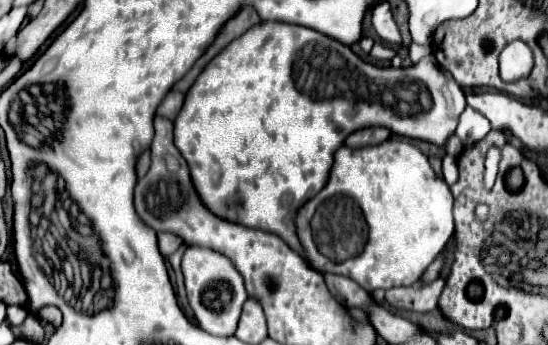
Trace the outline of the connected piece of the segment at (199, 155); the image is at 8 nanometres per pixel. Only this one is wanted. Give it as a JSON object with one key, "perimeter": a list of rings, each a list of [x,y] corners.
{"perimeter":[[[261,21],[257,25],[253,25],[251,29],[247,29],[241,37],[233,39],[221,53],[217,53],[207,65],[205,69],[199,73],[199,77],[195,79],[195,83],[189,87],[189,91],[185,93],[185,101],[183,107],[179,111],[179,115],[175,117],[173,125],[173,135],[175,135],[175,147],[179,149],[179,153],[183,155],[183,159],[189,165],[189,173],[195,185],[195,191],[199,193],[203,205],[207,205],[207,209],[211,209],[211,213],[215,213],[217,217],[223,217],[225,221],[235,221],[253,229],[263,229],[280,235],[285,243],[293,250],[301,255],[301,245],[297,237],[294,222],[287,219],[287,213],[291,209],[301,207],[305,201],[309,201],[311,197],[315,197],[327,183],[329,179],[329,169],[333,165],[333,155],[339,149],[339,145],[343,145],[345,137],[357,129],[369,127],[369,125],[381,125],[391,129],[393,133],[407,137],[407,139],[419,139],[419,141],[427,141],[433,143],[437,147],[445,147],[447,139],[455,133],[457,129],[457,121],[459,115],[463,113],[467,101],[465,101],[465,93],[461,91],[461,87],[455,83],[455,79],[451,77],[449,71],[445,71],[435,55],[427,55],[423,57],[417,65],[411,65],[407,69],[399,67],[387,67],[387,69],[379,69],[373,67],[365,61],[361,61],[349,47],[341,45],[339,41],[317,33],[309,27],[301,27],[301,25],[289,25],[289,23],[279,23],[279,21]]]}

